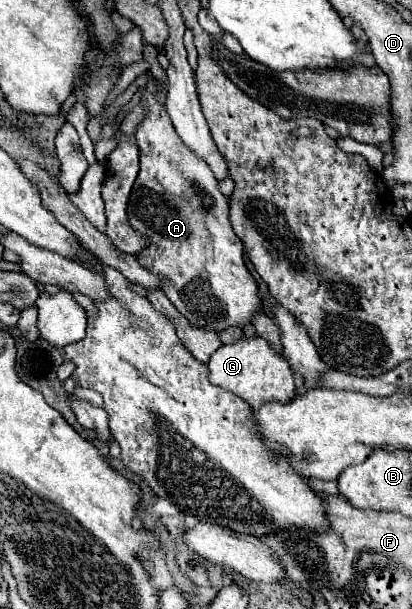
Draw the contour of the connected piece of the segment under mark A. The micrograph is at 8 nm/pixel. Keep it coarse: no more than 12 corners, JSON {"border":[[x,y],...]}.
{"border":[[138,89],[138,261],[194,327],[262,307],[228,199]]}

